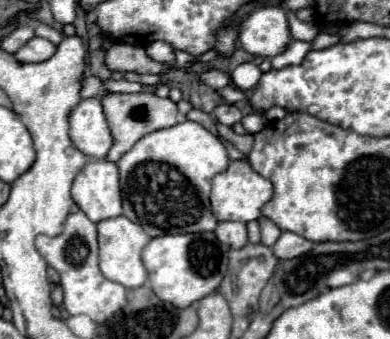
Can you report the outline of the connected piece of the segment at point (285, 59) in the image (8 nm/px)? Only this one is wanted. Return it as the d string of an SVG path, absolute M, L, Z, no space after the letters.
M292 40L286 48L286 52L278 54L272 58L272 66L274 68L288 68L288 66L296 66L296 64L302 64L304 56L310 52L310 42L298 42L298 40Z

